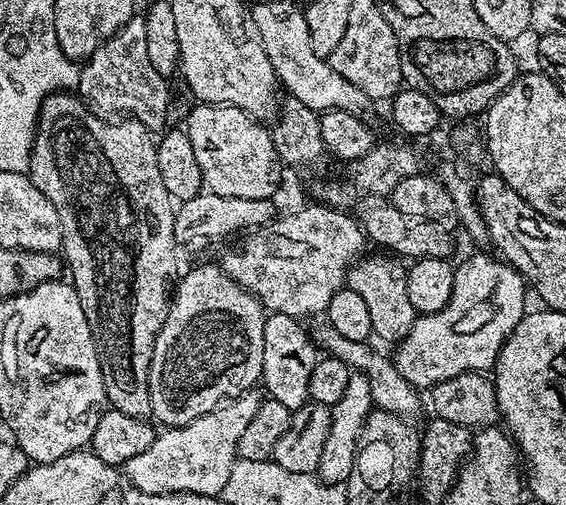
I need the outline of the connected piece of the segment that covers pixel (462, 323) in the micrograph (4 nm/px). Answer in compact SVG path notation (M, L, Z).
M471 255L463 264L454 268L455 284L448 303L439 312L420 314L409 329L409 333L400 339L394 348L395 368L416 389L430 389L449 377L457 377L470 371L490 372L497 357L513 329L523 320L528 310L527 295L529 287L522 275L502 258L490 259L487 255Z

